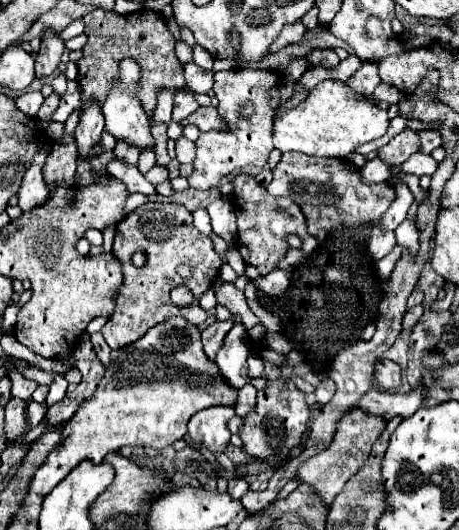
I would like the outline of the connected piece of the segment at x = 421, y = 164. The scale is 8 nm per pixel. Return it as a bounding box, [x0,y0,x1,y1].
[402,151,438,177]

